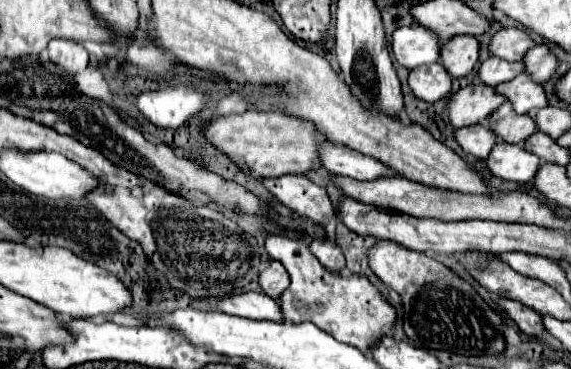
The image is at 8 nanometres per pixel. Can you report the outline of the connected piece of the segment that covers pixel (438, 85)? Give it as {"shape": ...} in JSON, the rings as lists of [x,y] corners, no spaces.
{"shape":[[[441,63],[419,65],[419,69],[413,69],[409,73],[409,87],[415,93],[415,97],[435,103],[451,97],[453,77],[445,71]]]}

